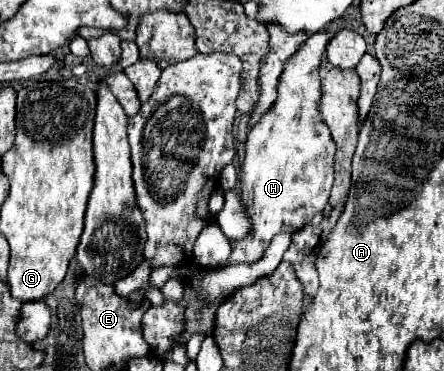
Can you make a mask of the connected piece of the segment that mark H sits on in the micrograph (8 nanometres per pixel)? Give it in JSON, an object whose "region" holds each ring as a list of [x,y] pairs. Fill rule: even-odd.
{"region":[[[317,31],[307,37],[283,67],[277,101],[249,131],[241,167],[241,197],[251,215],[253,233],[243,241],[233,241],[233,259],[229,265],[261,259],[275,235],[299,231],[327,205],[333,185],[335,143],[329,127],[319,117],[319,65],[329,41],[329,31]]]}

